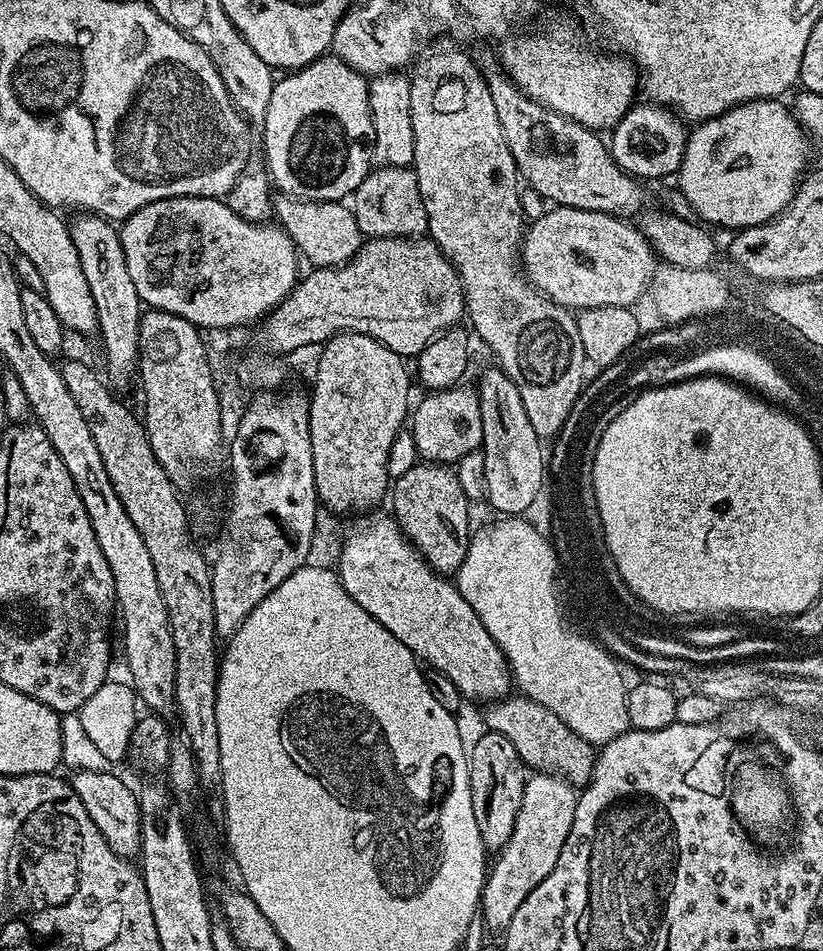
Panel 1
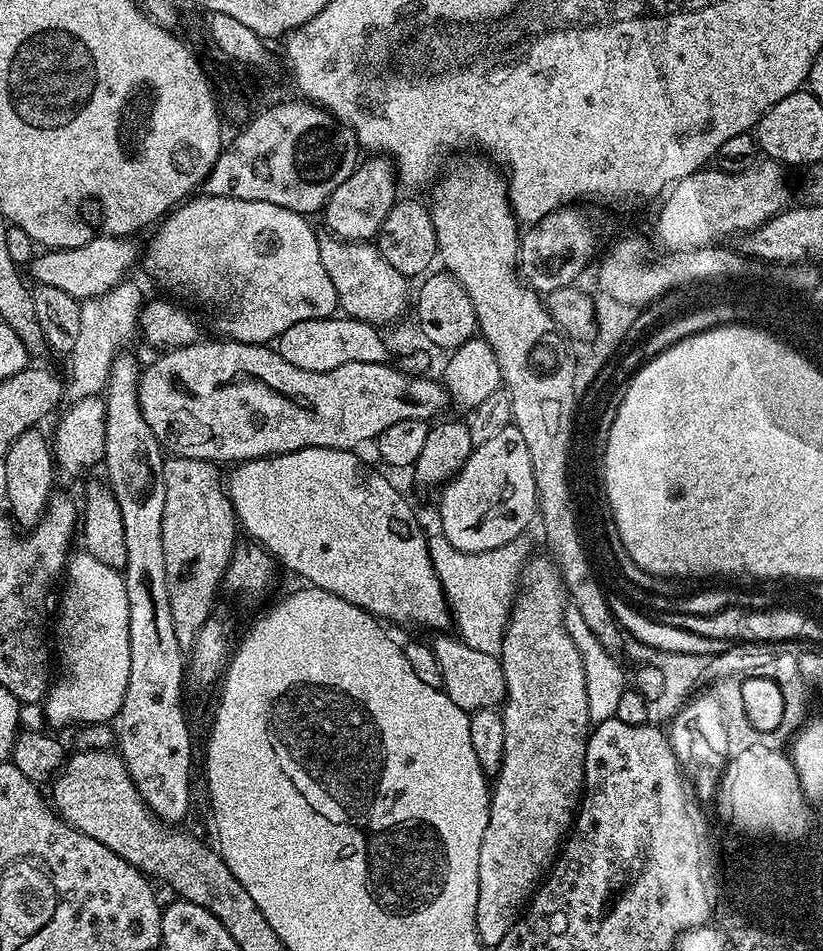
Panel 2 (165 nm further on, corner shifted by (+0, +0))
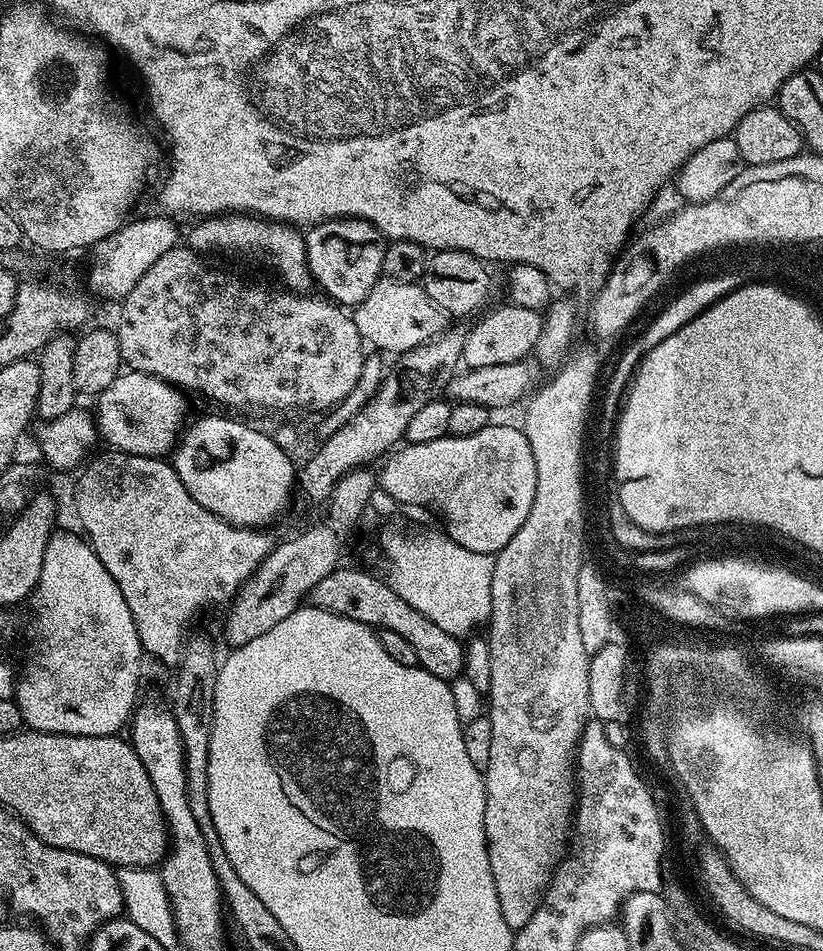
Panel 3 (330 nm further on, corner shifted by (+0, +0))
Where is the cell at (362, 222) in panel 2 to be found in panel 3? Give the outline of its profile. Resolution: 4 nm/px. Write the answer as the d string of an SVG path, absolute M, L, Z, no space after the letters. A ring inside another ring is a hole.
M324 220L311 225L304 236L306 262L315 287L328 300L340 306L361 304L370 290L381 279L384 267L382 258L386 247L385 237L365 220Z

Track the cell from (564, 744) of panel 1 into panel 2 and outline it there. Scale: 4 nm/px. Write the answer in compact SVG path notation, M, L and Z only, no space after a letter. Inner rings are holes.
M448 634L433 635L436 637L430 640L430 646L434 650L434 658L438 658L438 670L442 670L442 691L448 695L450 702L469 714L483 708L499 709L506 694L506 680L499 655L474 650L455 635L444 635Z

